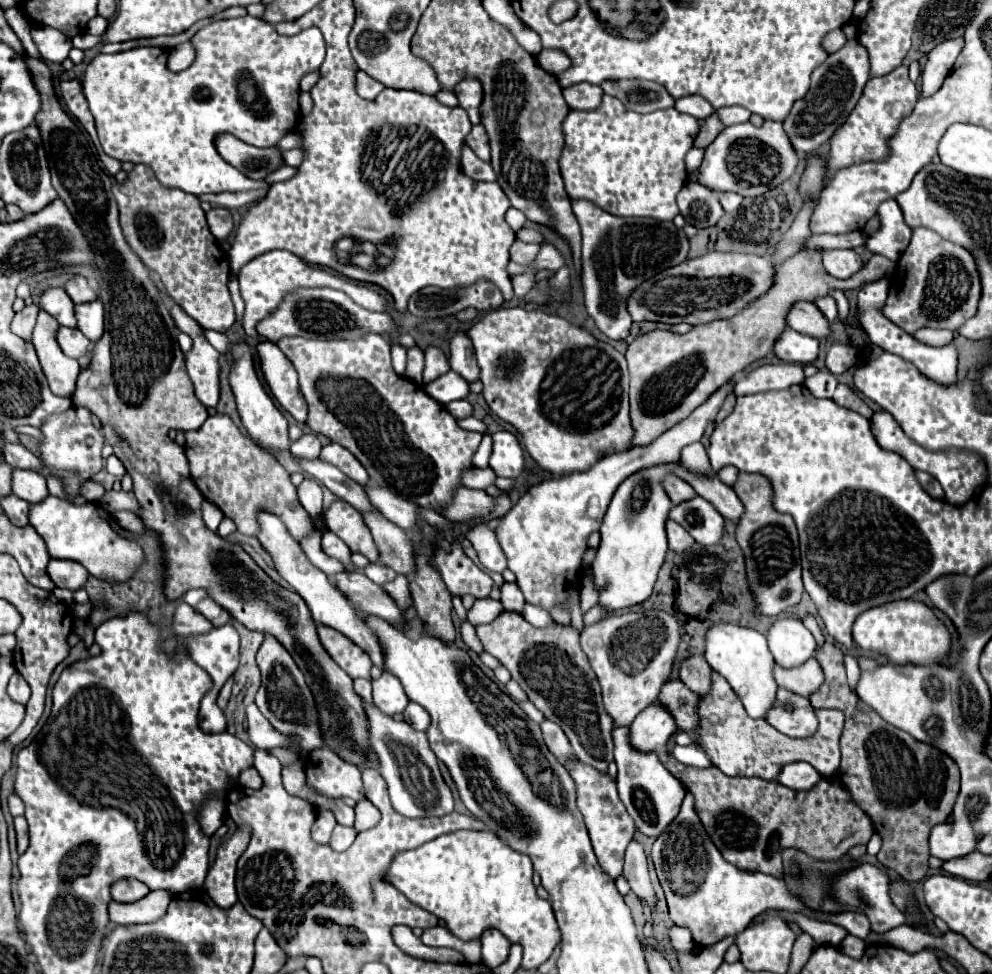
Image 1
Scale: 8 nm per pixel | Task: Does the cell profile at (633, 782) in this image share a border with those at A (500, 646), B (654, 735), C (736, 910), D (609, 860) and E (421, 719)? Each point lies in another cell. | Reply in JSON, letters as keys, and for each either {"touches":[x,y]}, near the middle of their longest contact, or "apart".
{"A":{"touches":[613,744]},"B":{"touches":[634,748]},"C":{"touches":[675,817]},"D":{"touches":[625,807]},"E":"apart"}

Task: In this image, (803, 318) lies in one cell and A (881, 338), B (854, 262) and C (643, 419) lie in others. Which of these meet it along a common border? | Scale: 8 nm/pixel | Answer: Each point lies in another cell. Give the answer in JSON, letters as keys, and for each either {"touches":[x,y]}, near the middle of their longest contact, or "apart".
{"A":"apart","B":"apart","C":{"touches":[790,308]}}

